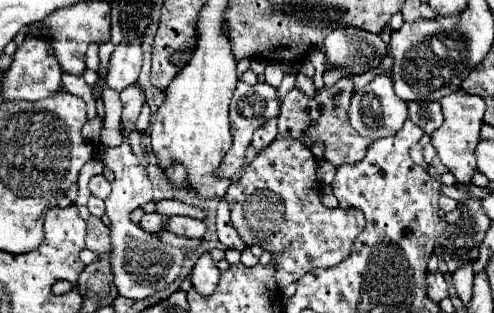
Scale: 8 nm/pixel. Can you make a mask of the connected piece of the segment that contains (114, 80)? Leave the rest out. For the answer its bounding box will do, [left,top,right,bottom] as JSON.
[93,45,141,99]

